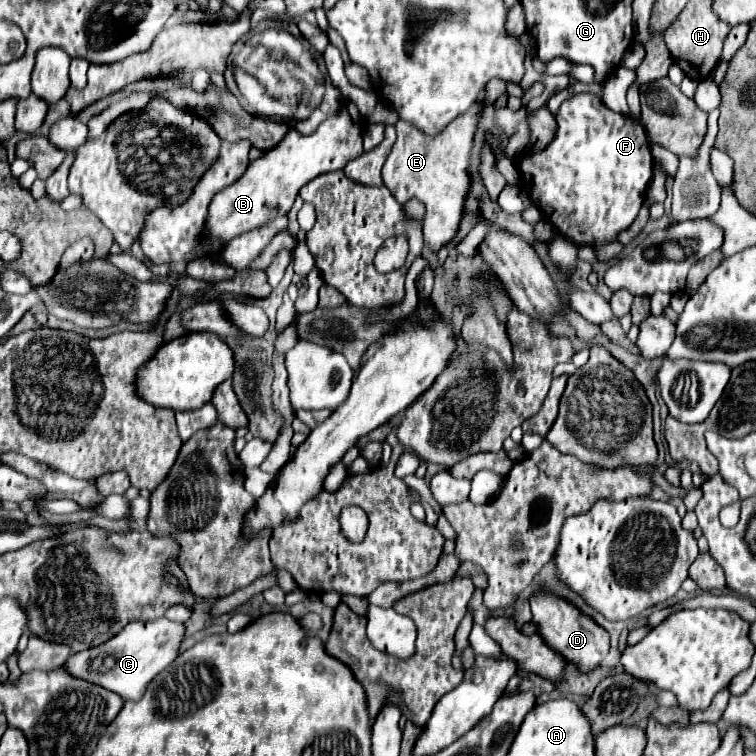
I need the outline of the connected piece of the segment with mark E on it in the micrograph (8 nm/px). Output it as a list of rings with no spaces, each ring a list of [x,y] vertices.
[[[485,90],[477,96],[477,102],[467,110],[467,114],[457,116],[441,134],[427,136],[421,134],[409,122],[399,120],[395,124],[397,142],[381,170],[383,184],[391,190],[399,204],[407,204],[411,198],[417,198],[425,204],[423,218],[423,240],[433,254],[437,254],[443,246],[447,246],[459,230],[463,202],[471,190],[469,176],[469,160],[473,138],[481,120],[481,102],[485,100]]]

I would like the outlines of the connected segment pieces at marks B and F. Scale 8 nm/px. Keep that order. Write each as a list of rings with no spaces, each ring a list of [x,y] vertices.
[[[347,110],[343,112],[343,124],[321,124],[313,134],[303,136],[295,130],[289,130],[285,138],[271,150],[267,150],[263,156],[253,160],[247,168],[247,172],[229,188],[221,190],[211,206],[209,206],[209,218],[207,218],[207,232],[213,238],[223,238],[223,242],[229,242],[231,238],[239,236],[241,232],[253,230],[255,226],[261,226],[263,222],[285,216],[299,190],[309,184],[319,174],[343,170],[345,164],[357,156],[363,154],[363,142],[361,142],[361,118],[347,118]]]
[[[577,94],[565,100],[555,120],[557,132],[553,142],[545,150],[527,154],[517,162],[523,172],[525,184],[531,190],[533,204],[541,208],[545,220],[549,220],[565,238],[579,246],[601,246],[613,242],[621,230],[631,226],[645,200],[647,184],[653,170],[653,156],[647,132],[643,130],[639,120],[611,112],[593,94]]]

